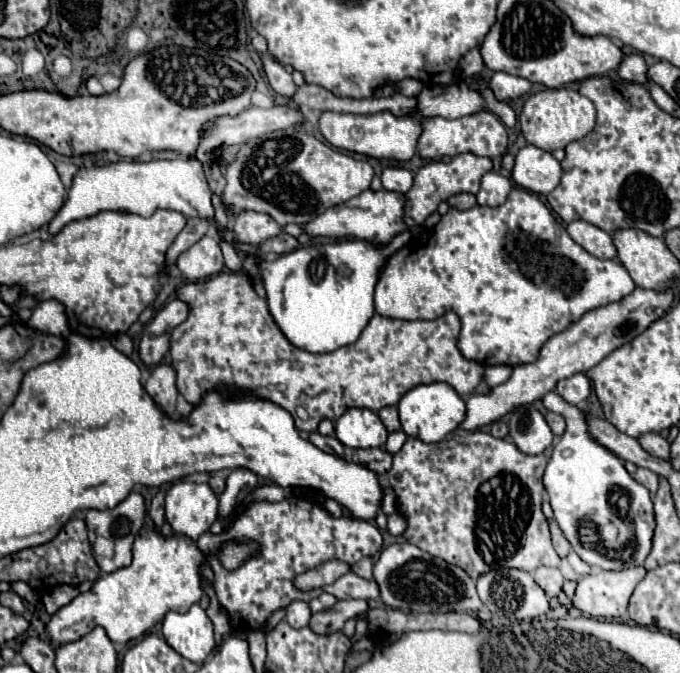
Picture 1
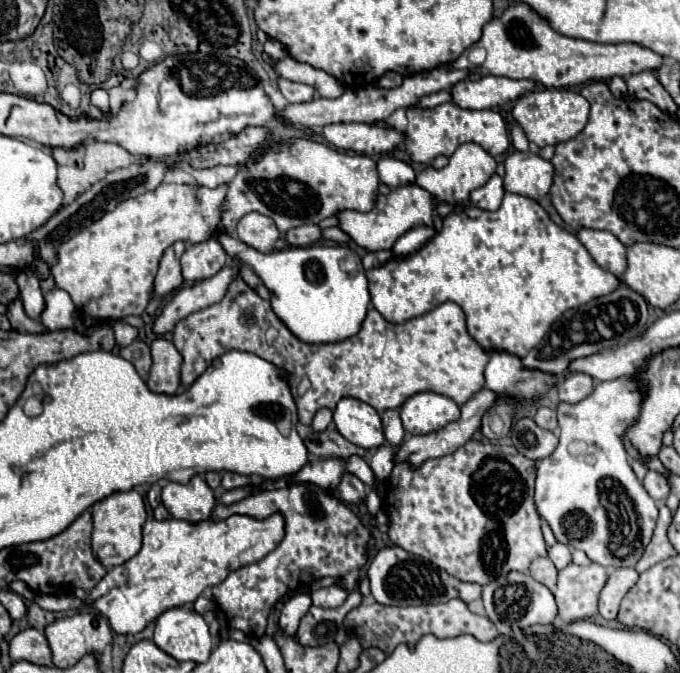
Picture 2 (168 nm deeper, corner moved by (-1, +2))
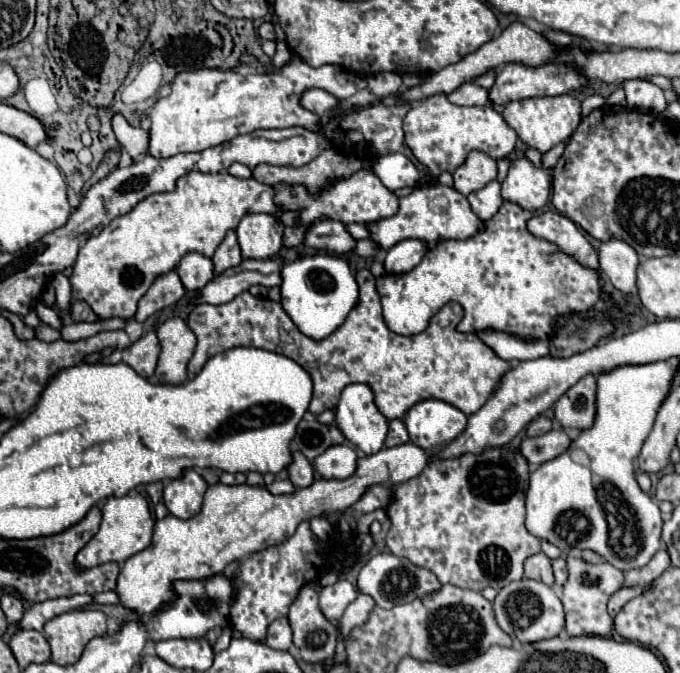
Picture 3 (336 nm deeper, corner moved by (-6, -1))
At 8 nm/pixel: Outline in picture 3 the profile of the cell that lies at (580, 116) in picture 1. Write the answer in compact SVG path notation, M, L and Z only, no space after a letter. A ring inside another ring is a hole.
M558 95L558 97L532 97L522 101L512 101L502 111L504 121L518 133L518 137L532 149L540 153L550 151L558 143L566 141L576 127L580 125L580 101L572 95Z

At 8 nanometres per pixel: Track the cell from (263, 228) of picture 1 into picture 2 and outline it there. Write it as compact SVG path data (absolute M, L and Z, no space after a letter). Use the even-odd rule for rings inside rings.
M257 212L245 214L237 224L237 238L259 252L273 250L279 236L281 234L275 228L275 222L269 216L263 216Z

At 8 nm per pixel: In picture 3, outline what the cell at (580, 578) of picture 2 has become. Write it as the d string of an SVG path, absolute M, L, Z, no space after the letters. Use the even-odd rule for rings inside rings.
M564 555L564 557L566 557L566 565L568 565L568 581L564 585L562 605L566 611L568 637L576 637L576 635L608 637L614 623L606 611L606 603L622 587L624 573L606 561L592 565L592 563L586 563L582 557L572 557L572 555Z

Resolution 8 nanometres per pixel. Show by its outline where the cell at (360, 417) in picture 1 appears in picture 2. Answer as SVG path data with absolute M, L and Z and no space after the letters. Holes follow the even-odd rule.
M343 398L333 412L333 420L341 436L361 448L369 450L385 444L385 434L377 410L361 400Z

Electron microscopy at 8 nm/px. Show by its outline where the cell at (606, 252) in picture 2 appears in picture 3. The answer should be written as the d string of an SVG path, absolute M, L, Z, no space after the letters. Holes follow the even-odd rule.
M612 239L600 245L598 249L600 271L610 283L628 295L636 295L636 269L638 269L638 253L624 241Z

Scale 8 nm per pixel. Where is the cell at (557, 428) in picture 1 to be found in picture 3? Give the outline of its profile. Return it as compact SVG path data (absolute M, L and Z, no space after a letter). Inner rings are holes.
M536 417L536 419L528 425L526 435L528 435L528 437L536 437L536 435L542 435L542 433L546 433L546 431L550 431L550 429L552 429L552 421L550 421L548 417Z

